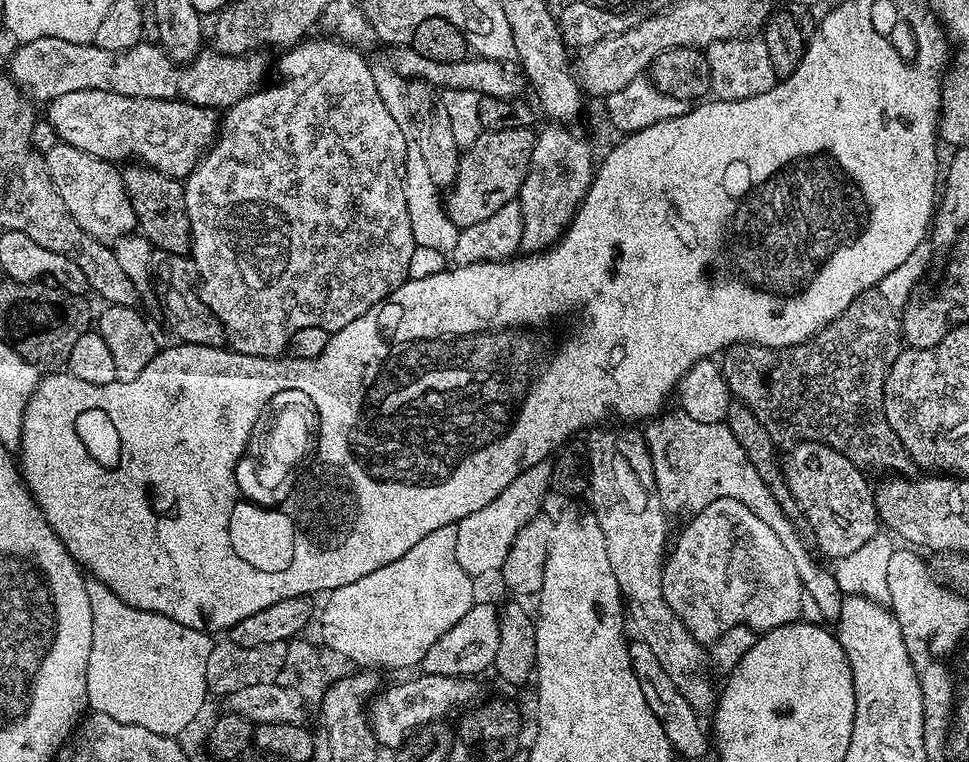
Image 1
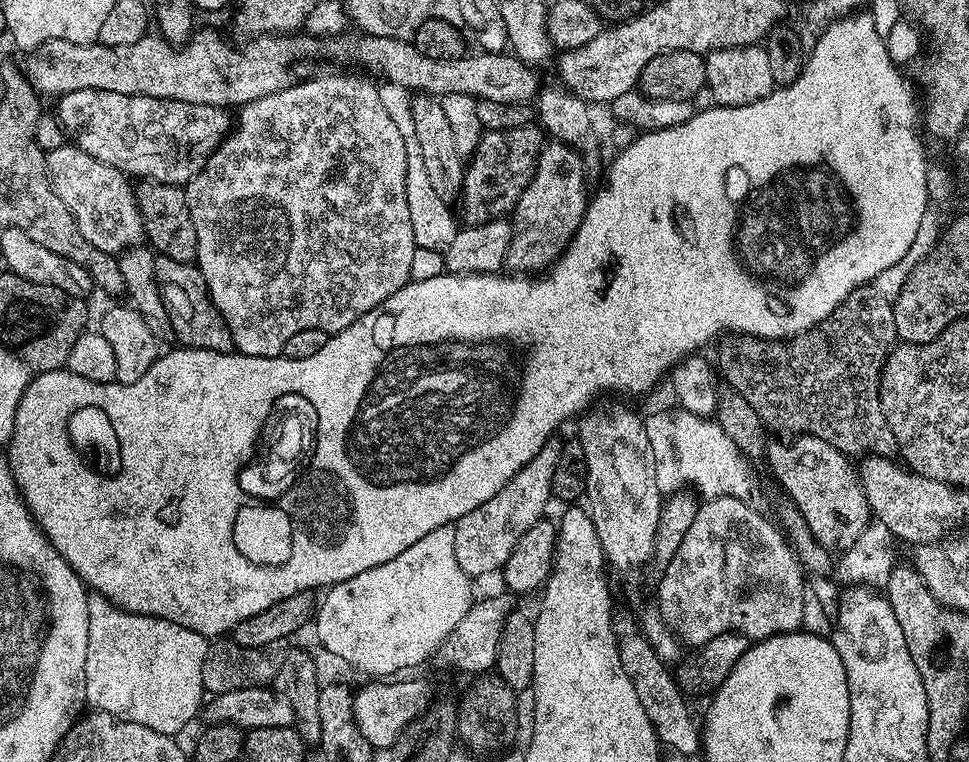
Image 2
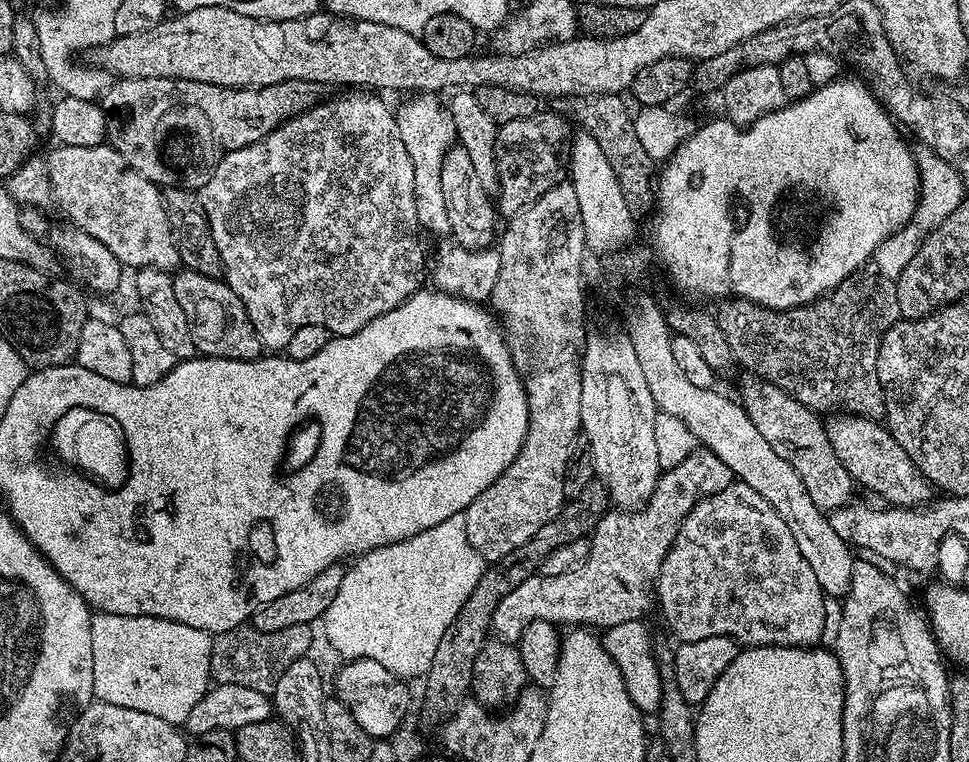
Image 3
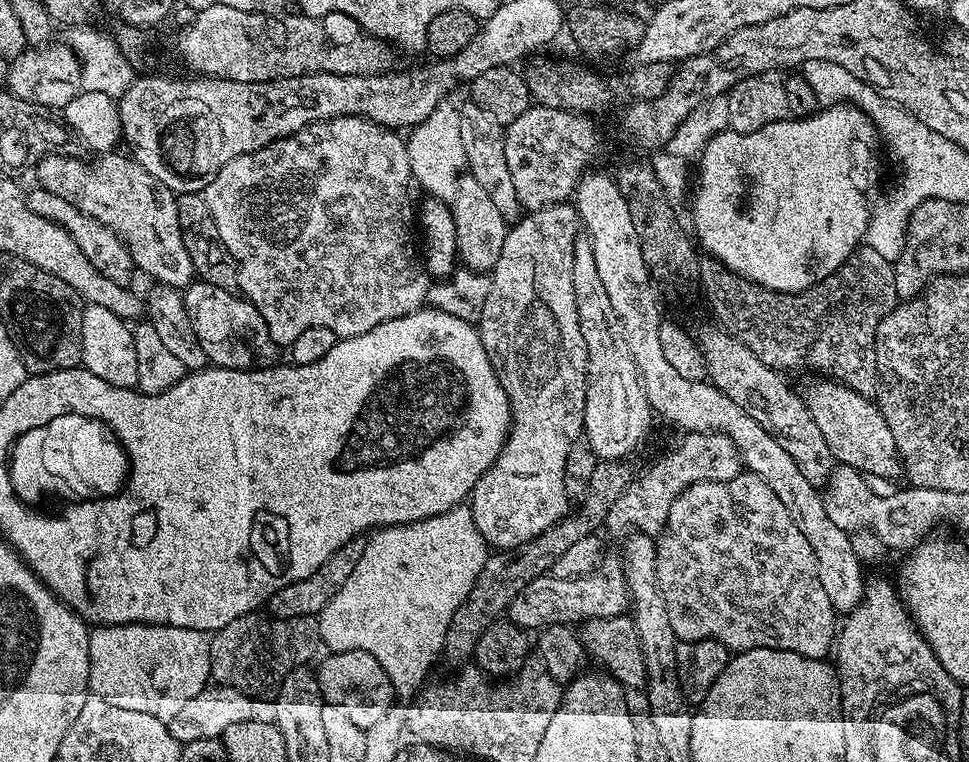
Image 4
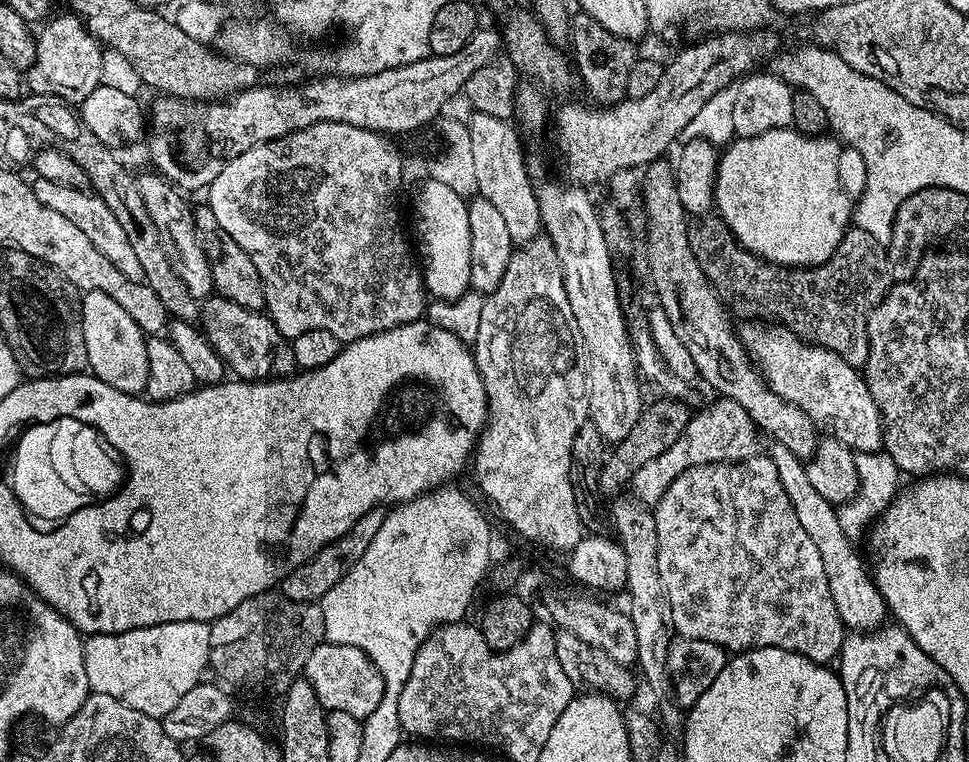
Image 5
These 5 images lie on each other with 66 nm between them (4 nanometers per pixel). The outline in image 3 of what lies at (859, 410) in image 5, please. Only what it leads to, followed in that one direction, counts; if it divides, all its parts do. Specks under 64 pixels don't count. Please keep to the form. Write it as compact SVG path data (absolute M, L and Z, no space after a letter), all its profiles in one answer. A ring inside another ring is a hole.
M836 414L827 421L826 427L830 446L838 454L838 462L846 466L853 481L872 492L877 492L889 505L897 508L911 508L931 501L934 489L926 477L914 466L914 462L898 446L891 432L879 419L855 414Z

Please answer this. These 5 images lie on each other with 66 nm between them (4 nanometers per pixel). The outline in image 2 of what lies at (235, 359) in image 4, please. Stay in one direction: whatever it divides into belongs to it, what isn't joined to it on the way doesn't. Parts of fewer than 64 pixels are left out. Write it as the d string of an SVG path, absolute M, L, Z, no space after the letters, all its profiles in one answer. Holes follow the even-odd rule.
M156 256L156 280L162 285L164 293L164 303L167 304L169 315L176 318L181 312L188 319L188 340L187 343L193 348L209 348L215 352L228 350L233 347L233 329L230 327L229 321L225 315L216 308L216 305L209 299L208 283L206 278L200 272L199 267L195 263L183 264L169 256Z

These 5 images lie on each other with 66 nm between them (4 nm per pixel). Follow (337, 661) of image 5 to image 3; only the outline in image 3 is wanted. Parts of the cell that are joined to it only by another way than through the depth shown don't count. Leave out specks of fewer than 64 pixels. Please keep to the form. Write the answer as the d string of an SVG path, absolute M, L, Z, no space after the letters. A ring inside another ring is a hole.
M352 658L341 664L344 665L336 676L335 699L348 707L350 714L354 714L354 722L358 722L368 736L388 738L408 712L408 688L404 685L407 683L373 660Z

